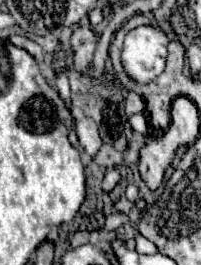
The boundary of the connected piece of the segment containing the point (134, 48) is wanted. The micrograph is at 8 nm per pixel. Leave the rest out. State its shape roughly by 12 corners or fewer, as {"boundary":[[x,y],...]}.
{"boundary":[[160,28],[132,30],[122,48],[124,70],[154,80],[166,64]]}

